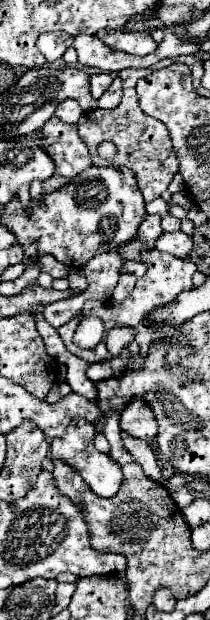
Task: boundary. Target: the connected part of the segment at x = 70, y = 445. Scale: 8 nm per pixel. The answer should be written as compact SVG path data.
M72 420L72 424L68 426L68 432L62 436L62 438L54 438L50 442L50 458L52 460L62 460L62 462L68 462L74 470L80 472L80 476L88 482L88 486L102 498L110 498L118 492L120 488L120 482L122 482L122 470L120 466L106 454L98 452L94 448L94 432L96 432L96 426L86 422L86 420Z

